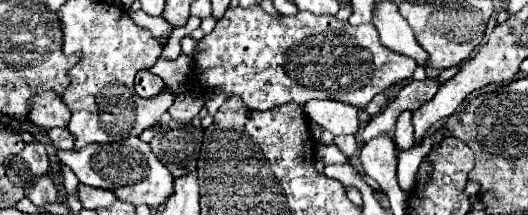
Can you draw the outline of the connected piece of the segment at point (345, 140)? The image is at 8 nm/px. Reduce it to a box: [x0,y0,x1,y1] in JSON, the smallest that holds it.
[334,135,358,157]

